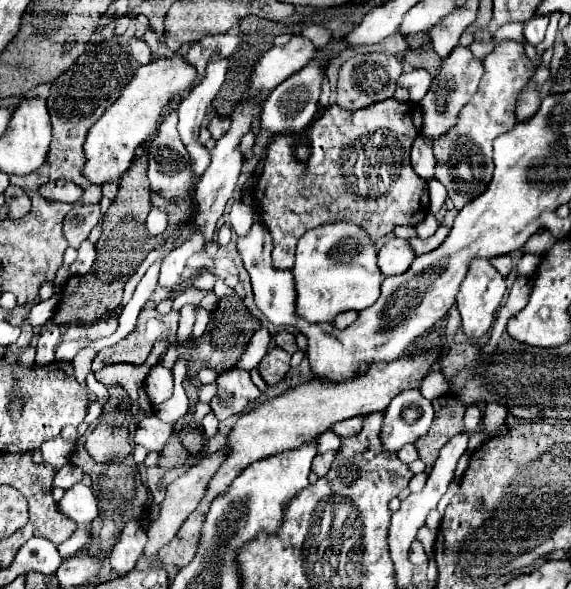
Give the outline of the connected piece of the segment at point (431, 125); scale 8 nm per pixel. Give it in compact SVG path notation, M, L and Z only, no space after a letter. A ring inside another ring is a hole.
M457 46L449 54L449 58L443 60L443 66L439 70L439 76L433 80L429 92L419 102L421 108L423 108L423 136L431 136L433 140L437 140L439 136L443 136L449 128L453 128L457 124L459 110L477 92L477 86L479 86L481 76L483 76L483 62L479 58L475 58L469 48Z

